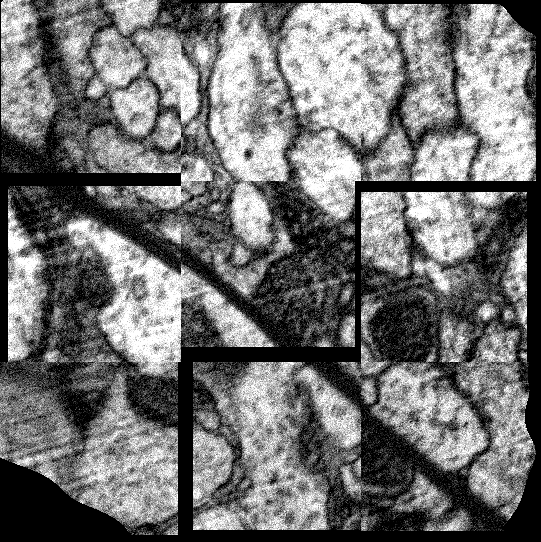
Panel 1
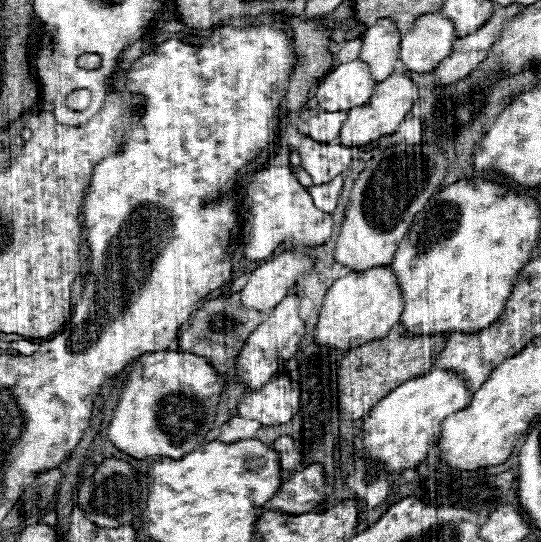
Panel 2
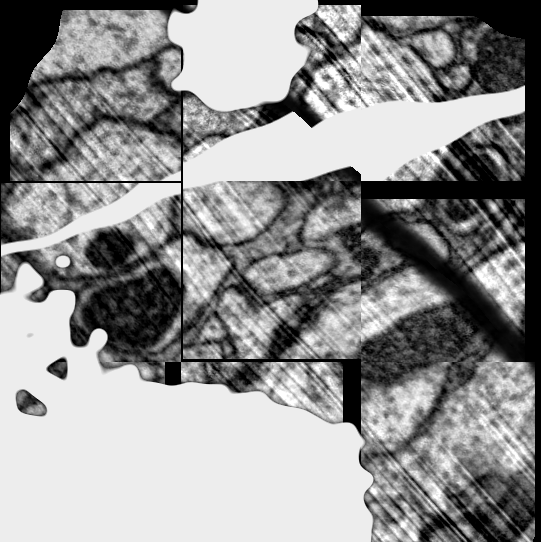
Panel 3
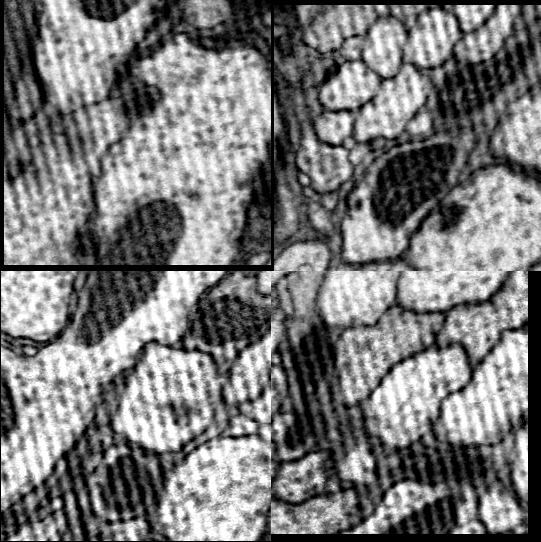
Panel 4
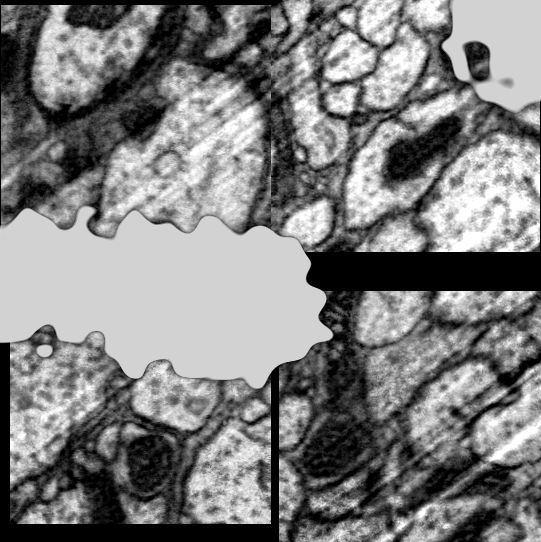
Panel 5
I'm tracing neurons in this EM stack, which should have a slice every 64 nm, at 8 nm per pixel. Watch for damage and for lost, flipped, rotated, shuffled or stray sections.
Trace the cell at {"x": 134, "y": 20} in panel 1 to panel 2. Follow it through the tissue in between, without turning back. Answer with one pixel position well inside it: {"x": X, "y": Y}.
{"x": 428, "y": 42}

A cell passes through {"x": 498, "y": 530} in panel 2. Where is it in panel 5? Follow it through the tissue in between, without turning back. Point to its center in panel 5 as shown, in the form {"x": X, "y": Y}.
{"x": 536, "y": 538}

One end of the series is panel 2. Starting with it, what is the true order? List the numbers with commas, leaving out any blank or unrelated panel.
2, 3, 4, 5, 1

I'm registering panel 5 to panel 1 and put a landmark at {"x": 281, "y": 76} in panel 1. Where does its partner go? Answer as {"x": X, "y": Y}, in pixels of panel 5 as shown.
{"x": 455, "y": 155}

